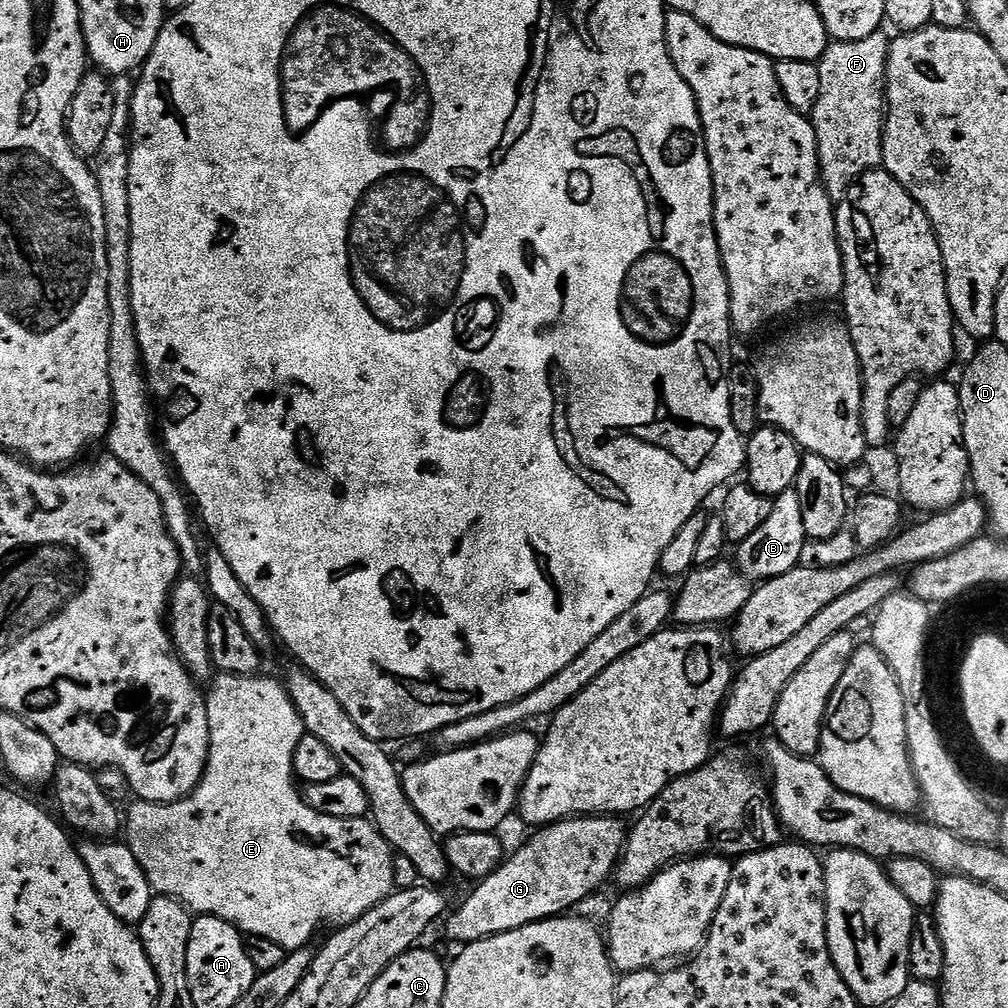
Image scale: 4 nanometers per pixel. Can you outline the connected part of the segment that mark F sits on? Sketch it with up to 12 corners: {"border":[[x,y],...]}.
{"border":[[890,36],[829,43],[811,114],[834,202],[884,162]]}

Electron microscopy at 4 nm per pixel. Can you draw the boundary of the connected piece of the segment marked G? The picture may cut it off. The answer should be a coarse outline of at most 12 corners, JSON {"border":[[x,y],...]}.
{"border":[[557,820],[447,917],[457,945],[567,913],[615,873],[626,824]]}

